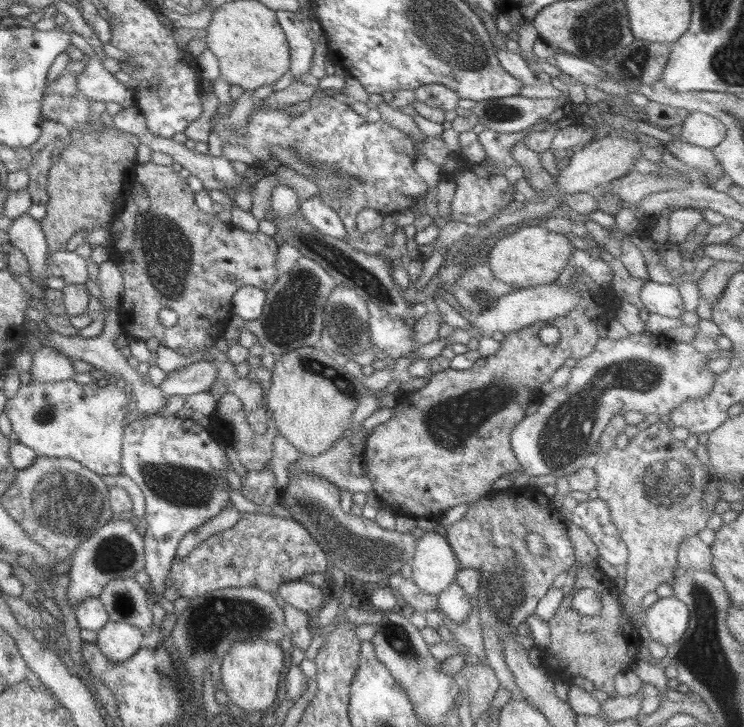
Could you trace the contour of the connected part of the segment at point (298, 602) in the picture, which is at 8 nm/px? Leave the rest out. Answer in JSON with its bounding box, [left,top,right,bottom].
[275,580,325,614]

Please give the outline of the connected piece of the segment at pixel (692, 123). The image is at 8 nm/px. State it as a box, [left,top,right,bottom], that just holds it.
[675,112,725,149]

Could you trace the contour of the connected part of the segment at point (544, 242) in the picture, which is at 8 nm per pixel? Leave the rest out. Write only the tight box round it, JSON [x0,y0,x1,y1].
[487,225,574,289]

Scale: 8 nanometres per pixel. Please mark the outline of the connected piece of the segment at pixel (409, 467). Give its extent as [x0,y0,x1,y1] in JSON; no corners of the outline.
[361,268,616,519]

